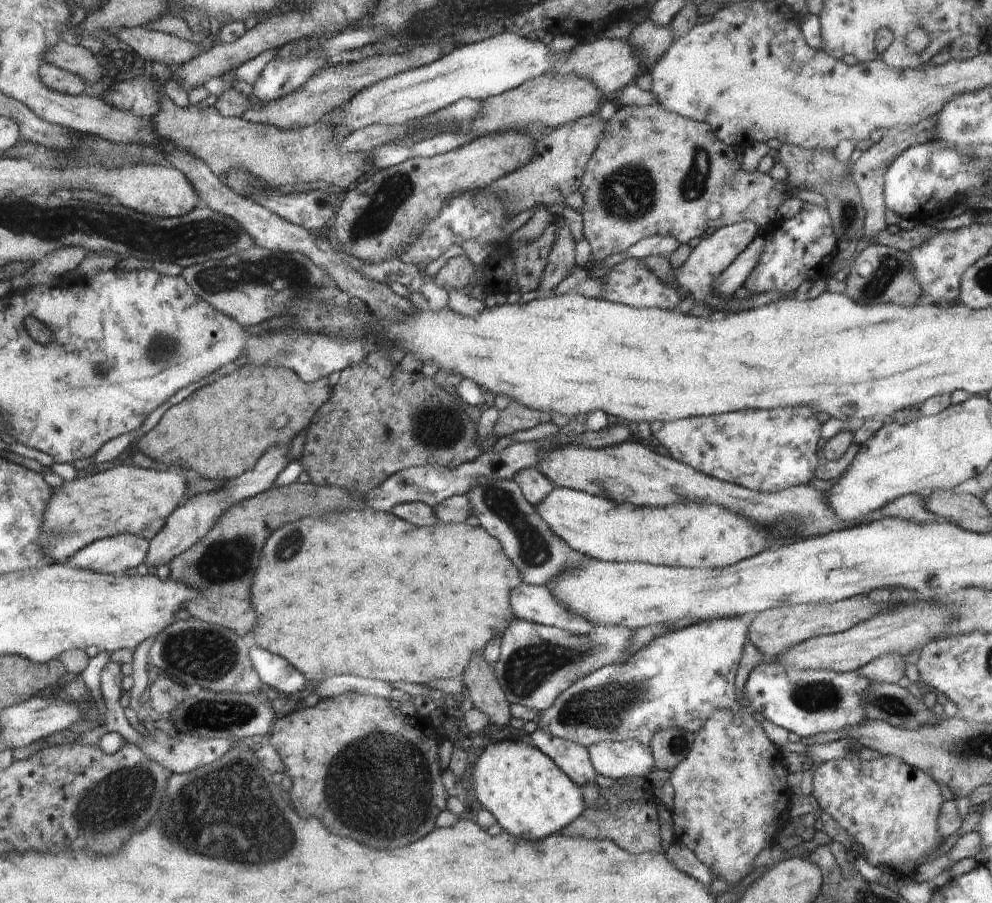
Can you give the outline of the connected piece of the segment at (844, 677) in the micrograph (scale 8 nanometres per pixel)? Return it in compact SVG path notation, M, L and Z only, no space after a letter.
M765 659L755 666L743 687L744 700L754 710L761 712L766 720L772 724L784 728L788 732L794 732L804 739L820 732L838 732L846 728L855 728L862 725L868 717L864 714L861 698L864 691L867 691L870 683L876 681L864 678L856 671L839 673L829 670L800 670L790 665L783 665L776 659Z

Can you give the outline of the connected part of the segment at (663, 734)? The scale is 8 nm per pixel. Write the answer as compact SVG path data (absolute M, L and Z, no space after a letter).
M678 727L659 730L649 748L655 760L654 768L672 772L686 758L694 739L694 734Z

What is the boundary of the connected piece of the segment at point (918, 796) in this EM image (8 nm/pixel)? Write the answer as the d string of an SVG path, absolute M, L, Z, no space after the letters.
M885 755L884 757L880 757L879 759L873 759L871 761L865 761L864 759L860 759L860 757L856 757L852 760L829 760L820 763L820 766L817 769L817 798L819 801L819 805L821 806L820 810L828 812L838 824L845 830L851 834L853 838L855 838L858 846L862 848L862 852L857 854L860 863L863 864L864 870L866 872L875 873L879 872L880 868L884 866L888 867L891 872L895 872L899 875L903 875L906 871L904 868L904 864L908 864L908 866L917 866L913 869L916 870L921 864L932 862L935 858L940 856L940 852L942 852L942 848L940 844L942 844L942 838L940 838L940 834L938 834L938 818L936 818L936 814L940 814L940 808L942 808L942 802L946 801L945 798L942 798L942 794L940 794L940 786L936 784L935 779L931 777L931 775L926 774L923 770L917 769L916 767L910 766L907 762L904 762L901 758Z

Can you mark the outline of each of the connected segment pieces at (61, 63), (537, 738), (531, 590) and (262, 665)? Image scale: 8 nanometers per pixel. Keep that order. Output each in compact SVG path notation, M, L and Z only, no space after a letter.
M60 40L46 54L46 61L60 68L81 74L90 85L101 80L104 67L98 62L96 54L84 45L75 45L67 40Z
M538 727L531 733L534 747L555 759L555 762L578 786L595 782L597 771L591 762L587 747L560 737L554 737L550 731Z
M522 582L512 590L510 599L514 616L518 619L550 625L577 635L588 634L594 627L600 626L562 606L546 585Z
M252 643L249 657L262 682L271 686L273 692L290 695L300 694L305 689L307 678L285 658L273 655Z

